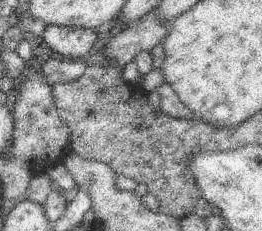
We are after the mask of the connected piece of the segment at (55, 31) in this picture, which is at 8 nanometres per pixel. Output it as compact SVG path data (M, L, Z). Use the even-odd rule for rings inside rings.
M50 25L42 41L64 57L82 59L97 43L96 33L94 29Z

